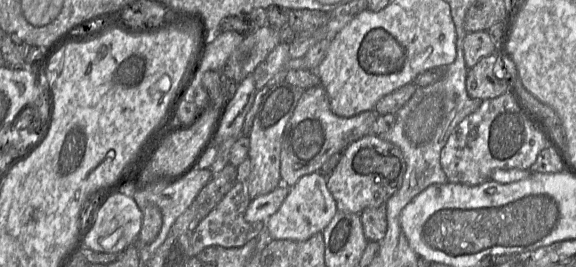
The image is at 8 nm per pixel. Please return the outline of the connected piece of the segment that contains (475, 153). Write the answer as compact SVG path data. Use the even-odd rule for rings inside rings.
M508 91L496 98L486 99L483 100L479 108L467 116L465 119L463 119L457 127L454 129L454 131L449 136L445 146L443 147L441 154L440 154L440 162L442 169L444 170L449 182L453 183L461 183L461 184L467 184L467 185L479 185L482 184L488 180L491 179L491 174L495 169L531 169L532 165L535 163L539 153L548 147L548 144L542 135L542 133L528 120L524 117L522 112L519 108L519 101L516 98L516 96L513 94L513 92Z

